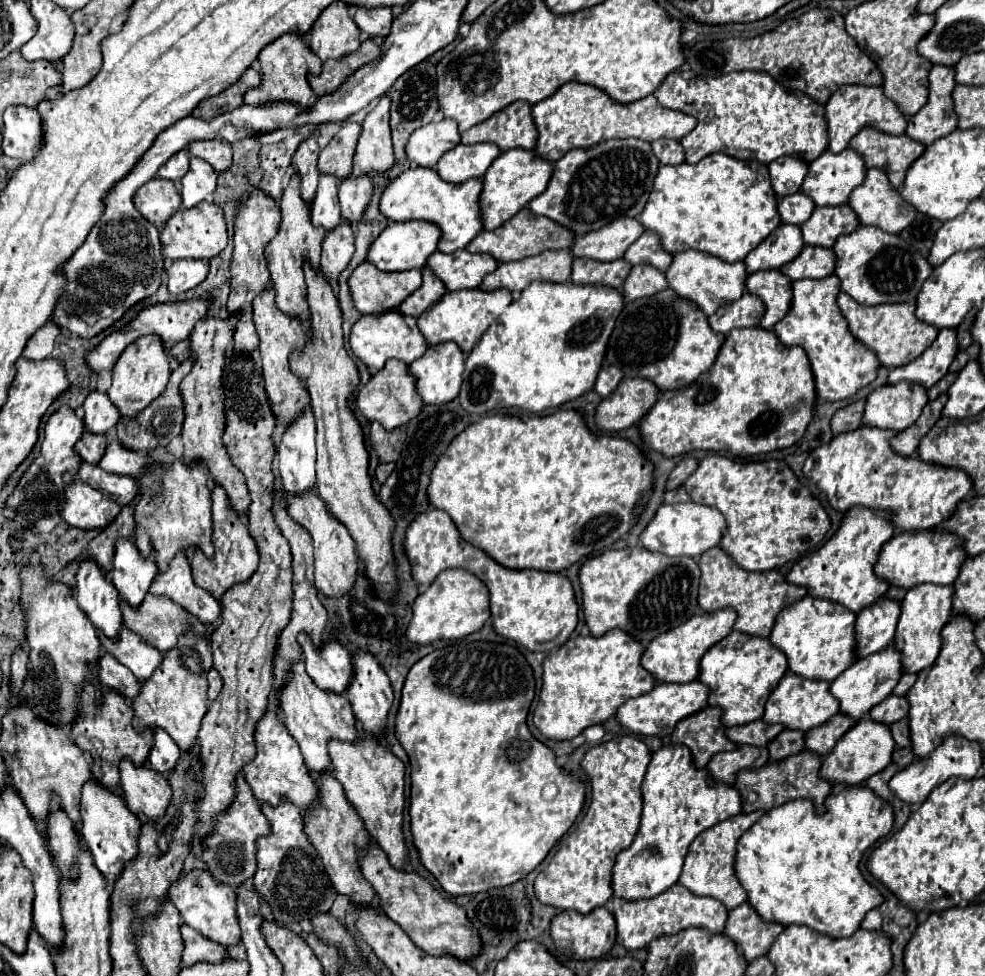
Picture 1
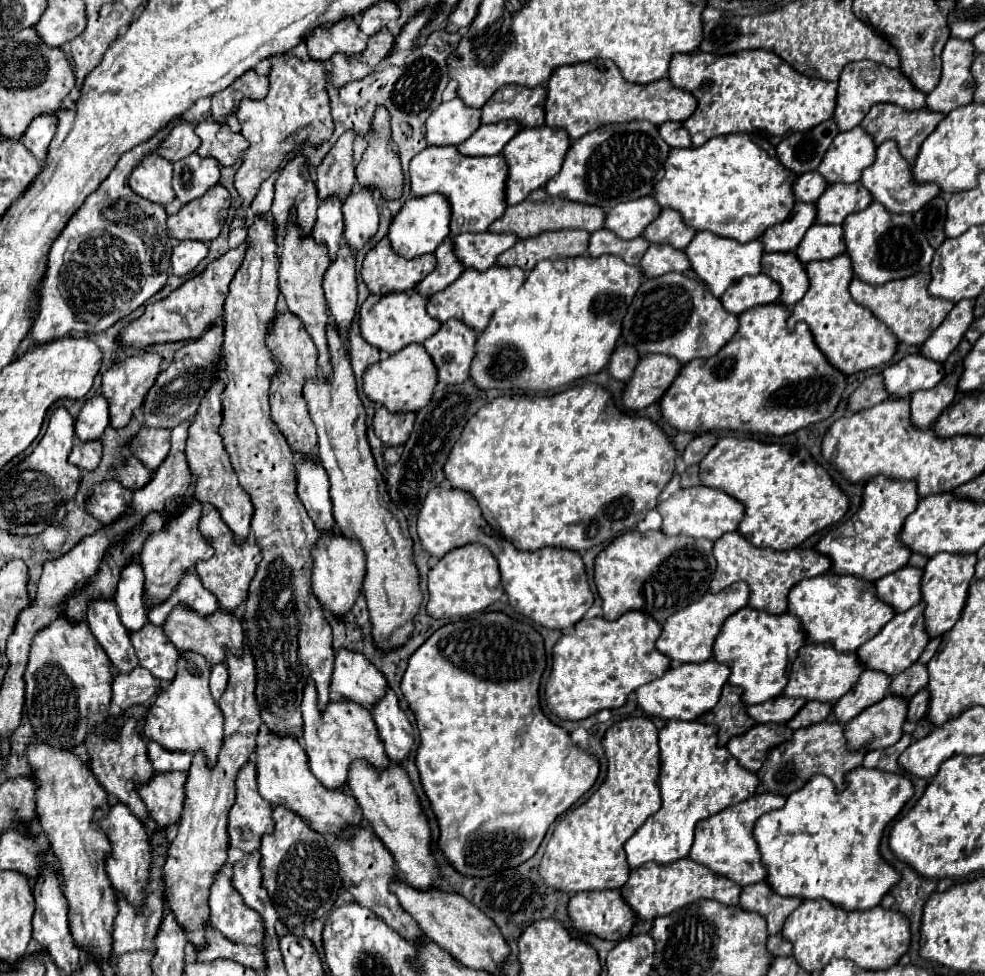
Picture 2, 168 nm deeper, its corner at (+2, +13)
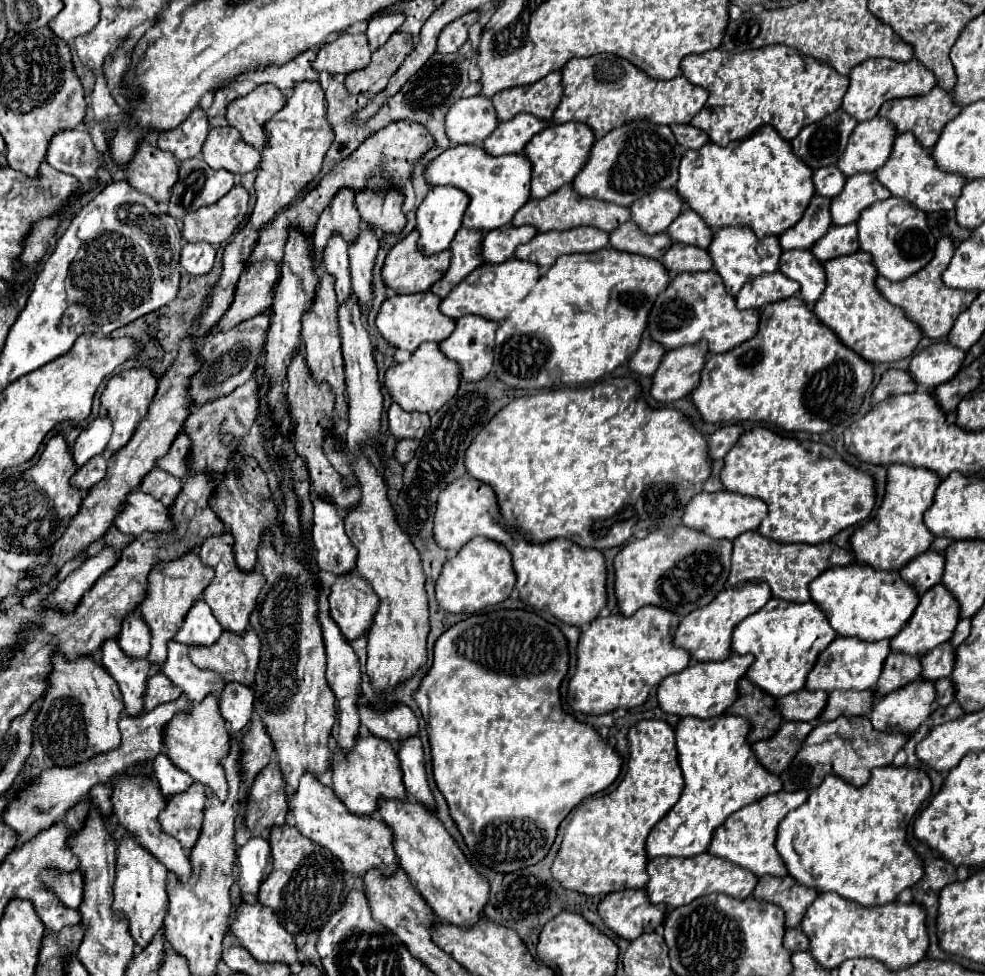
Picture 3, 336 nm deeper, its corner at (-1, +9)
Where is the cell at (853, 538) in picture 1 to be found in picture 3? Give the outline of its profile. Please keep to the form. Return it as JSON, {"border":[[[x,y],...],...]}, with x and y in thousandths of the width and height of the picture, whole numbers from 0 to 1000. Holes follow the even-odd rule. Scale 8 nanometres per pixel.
{"border":[[[904,476],[895,519],[891,522],[889,530],[881,532],[875,540],[871,540],[863,552],[869,575],[881,577],[887,583],[908,585],[916,583],[932,567],[942,565],[944,556],[948,554],[948,548],[938,538],[938,526],[946,519],[948,505],[954,493],[956,491],[944,481],[934,481],[924,476]]]}

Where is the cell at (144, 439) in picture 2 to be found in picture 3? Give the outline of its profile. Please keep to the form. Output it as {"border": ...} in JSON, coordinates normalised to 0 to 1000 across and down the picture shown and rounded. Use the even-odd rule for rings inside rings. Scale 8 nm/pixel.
{"border":[[[183,444],[183,448],[179,450],[179,456],[175,456],[175,460],[171,462],[171,468],[166,468],[166,472],[162,472],[162,481],[171,483],[173,487],[185,491],[191,487],[191,468],[193,468],[193,460],[195,460],[195,452],[189,444]]]}

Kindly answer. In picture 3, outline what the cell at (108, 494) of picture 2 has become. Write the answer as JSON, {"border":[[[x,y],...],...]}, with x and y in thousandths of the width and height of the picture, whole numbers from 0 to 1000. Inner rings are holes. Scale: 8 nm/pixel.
{"border":[[[138,503],[130,507],[130,513],[126,515],[126,526],[122,526],[122,530],[118,532],[118,540],[120,544],[138,550],[146,544],[173,546],[177,542],[177,532],[171,524],[171,519],[166,519],[150,505]]]}

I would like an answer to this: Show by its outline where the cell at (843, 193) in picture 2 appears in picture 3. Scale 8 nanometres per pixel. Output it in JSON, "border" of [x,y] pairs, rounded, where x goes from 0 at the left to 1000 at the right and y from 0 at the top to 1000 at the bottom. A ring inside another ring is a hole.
{"border":[[[869,177],[859,185],[857,196],[845,204],[845,226],[847,231],[861,231],[871,226],[879,212],[902,202],[904,196],[889,183],[887,177]]]}

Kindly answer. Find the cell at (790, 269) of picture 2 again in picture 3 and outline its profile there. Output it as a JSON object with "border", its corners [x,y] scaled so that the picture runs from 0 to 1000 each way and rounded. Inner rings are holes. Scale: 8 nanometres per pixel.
{"border":[[[822,255],[796,257],[792,265],[792,278],[812,290],[812,304],[820,315],[824,315],[839,296],[837,274]]]}

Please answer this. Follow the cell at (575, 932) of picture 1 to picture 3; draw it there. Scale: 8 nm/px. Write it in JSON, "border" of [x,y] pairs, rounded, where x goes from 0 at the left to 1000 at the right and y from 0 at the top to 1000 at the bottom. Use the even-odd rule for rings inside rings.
{"border":[[[634,911],[615,917],[607,929],[613,946],[631,962],[644,964],[652,956],[664,954],[676,942],[676,927],[662,927],[654,911]]]}

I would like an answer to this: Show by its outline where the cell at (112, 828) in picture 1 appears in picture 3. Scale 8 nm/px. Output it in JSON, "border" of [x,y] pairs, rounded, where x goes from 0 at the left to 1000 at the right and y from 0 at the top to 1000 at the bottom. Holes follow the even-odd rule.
{"border":[[[126,856],[122,860],[116,905],[116,935],[118,940],[130,944],[132,958],[142,970],[148,970],[154,960],[166,950],[166,940],[171,935],[169,901],[171,890],[166,890],[166,886],[162,886],[158,878],[154,878],[146,868],[142,868],[134,856]]]}

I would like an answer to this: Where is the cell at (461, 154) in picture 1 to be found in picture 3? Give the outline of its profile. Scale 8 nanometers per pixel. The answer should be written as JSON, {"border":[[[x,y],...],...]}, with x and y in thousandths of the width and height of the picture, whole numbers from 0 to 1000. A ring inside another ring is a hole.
{"border":[[[528,116],[520,124],[508,126],[506,132],[491,144],[491,153],[497,159],[514,159],[514,157],[530,157],[536,144],[558,130],[560,124],[544,122],[538,116]]]}

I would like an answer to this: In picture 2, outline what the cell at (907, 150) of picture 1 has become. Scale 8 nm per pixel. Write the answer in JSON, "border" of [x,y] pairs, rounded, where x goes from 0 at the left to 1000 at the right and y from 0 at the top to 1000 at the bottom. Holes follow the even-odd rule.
{"border":[[[890,106],[884,110],[884,114],[878,118],[878,122],[874,124],[874,132],[878,132],[878,136],[882,136],[888,144],[888,149],[894,149],[898,144],[909,144],[913,151],[913,157],[927,169],[935,147],[949,134],[949,130],[953,128],[953,124],[959,118],[955,116],[941,116],[941,112],[933,112],[933,114],[919,114],[911,108],[903,108],[903,106]]]}

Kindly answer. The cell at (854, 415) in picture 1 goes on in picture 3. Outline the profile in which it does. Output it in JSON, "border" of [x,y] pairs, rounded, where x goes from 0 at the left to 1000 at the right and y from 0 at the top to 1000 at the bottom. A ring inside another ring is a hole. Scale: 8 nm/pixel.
{"border":[[[902,378],[891,397],[887,399],[887,405],[885,405],[885,417],[889,417],[893,411],[906,407],[906,405],[914,405],[914,403],[928,403],[930,401],[930,392],[926,390],[924,382],[922,380],[916,380],[916,378]]]}

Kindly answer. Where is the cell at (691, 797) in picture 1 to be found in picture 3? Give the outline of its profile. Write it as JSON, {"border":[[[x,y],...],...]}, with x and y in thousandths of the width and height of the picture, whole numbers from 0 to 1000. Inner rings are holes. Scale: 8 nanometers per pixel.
{"border":[[[727,733],[723,737],[709,737],[709,735],[692,735],[686,745],[686,765],[690,776],[690,786],[694,792],[694,810],[690,821],[674,835],[674,839],[664,845],[664,849],[658,856],[656,872],[658,880],[664,878],[701,878],[709,874],[717,874],[723,862],[723,853],[743,835],[745,831],[753,829],[759,823],[765,823],[782,813],[790,813],[794,808],[792,796],[782,792],[763,769],[763,763],[759,761],[761,743],[759,737],[749,733]]]}

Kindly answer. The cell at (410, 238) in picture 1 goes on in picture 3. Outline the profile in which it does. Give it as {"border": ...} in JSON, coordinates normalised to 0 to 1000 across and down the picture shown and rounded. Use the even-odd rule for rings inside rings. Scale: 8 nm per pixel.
{"border":[[[439,192],[428,210],[424,212],[426,237],[426,257],[430,261],[441,261],[457,253],[463,237],[469,231],[469,220],[475,212],[475,200],[463,192]]]}

